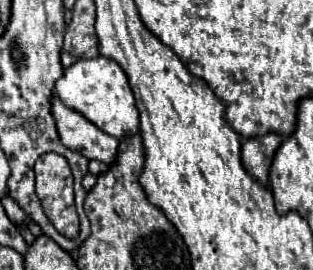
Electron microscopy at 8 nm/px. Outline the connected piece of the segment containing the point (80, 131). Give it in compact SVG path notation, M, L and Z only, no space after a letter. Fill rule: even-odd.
M51 95L51 113L57 123L59 139L67 149L81 153L87 159L97 159L105 165L111 165L115 161L119 147L117 137L99 131L99 127L95 127L77 111L63 107L61 99L53 95Z

